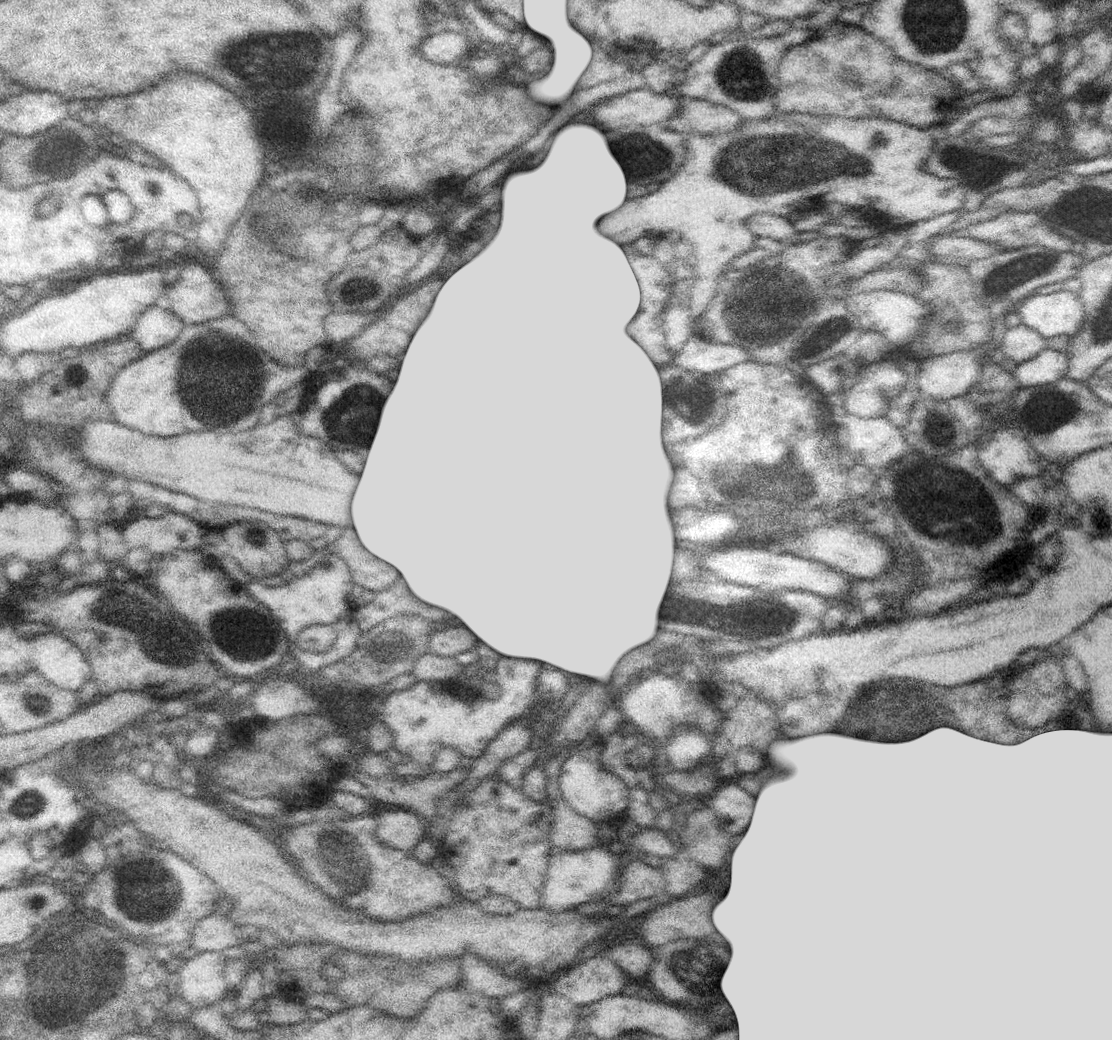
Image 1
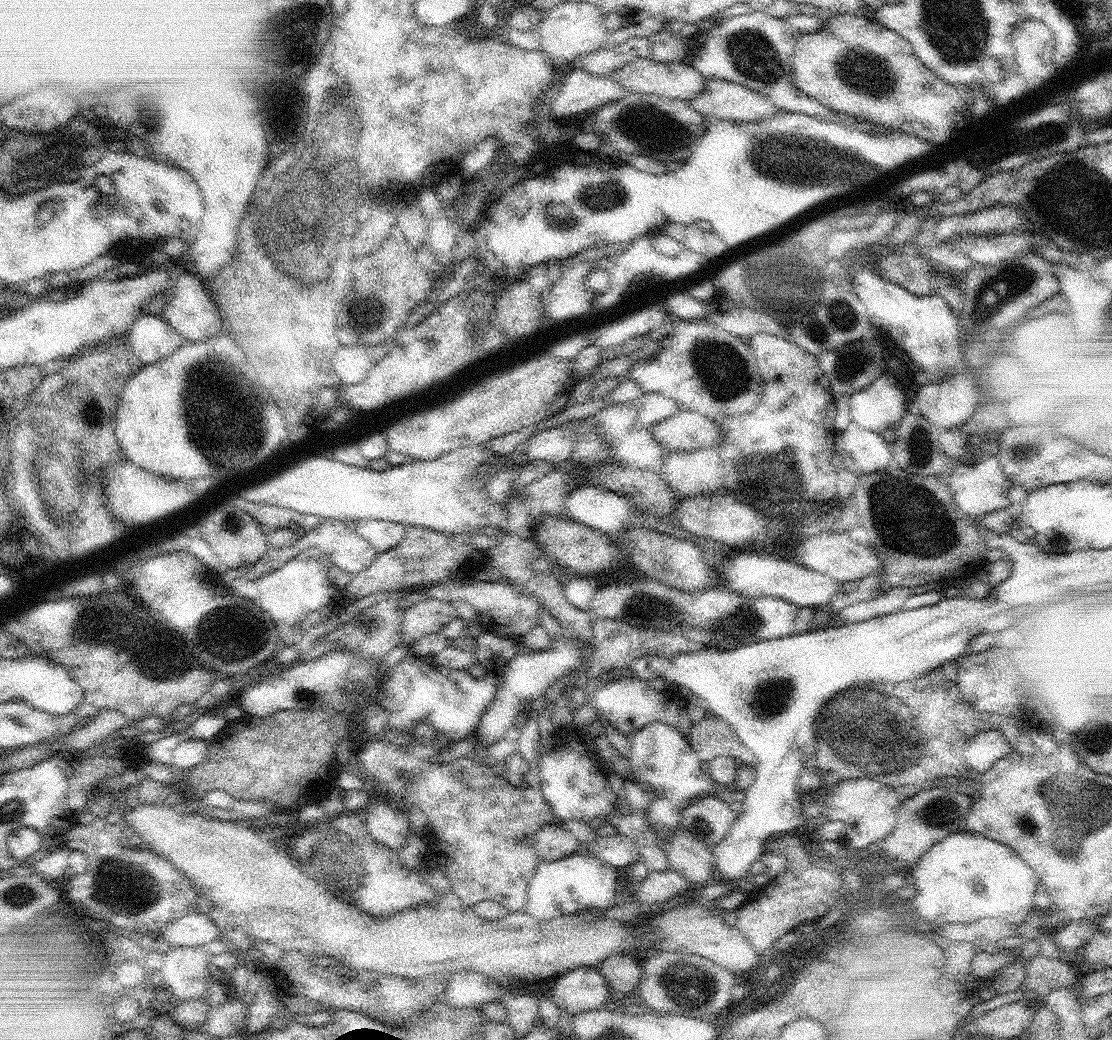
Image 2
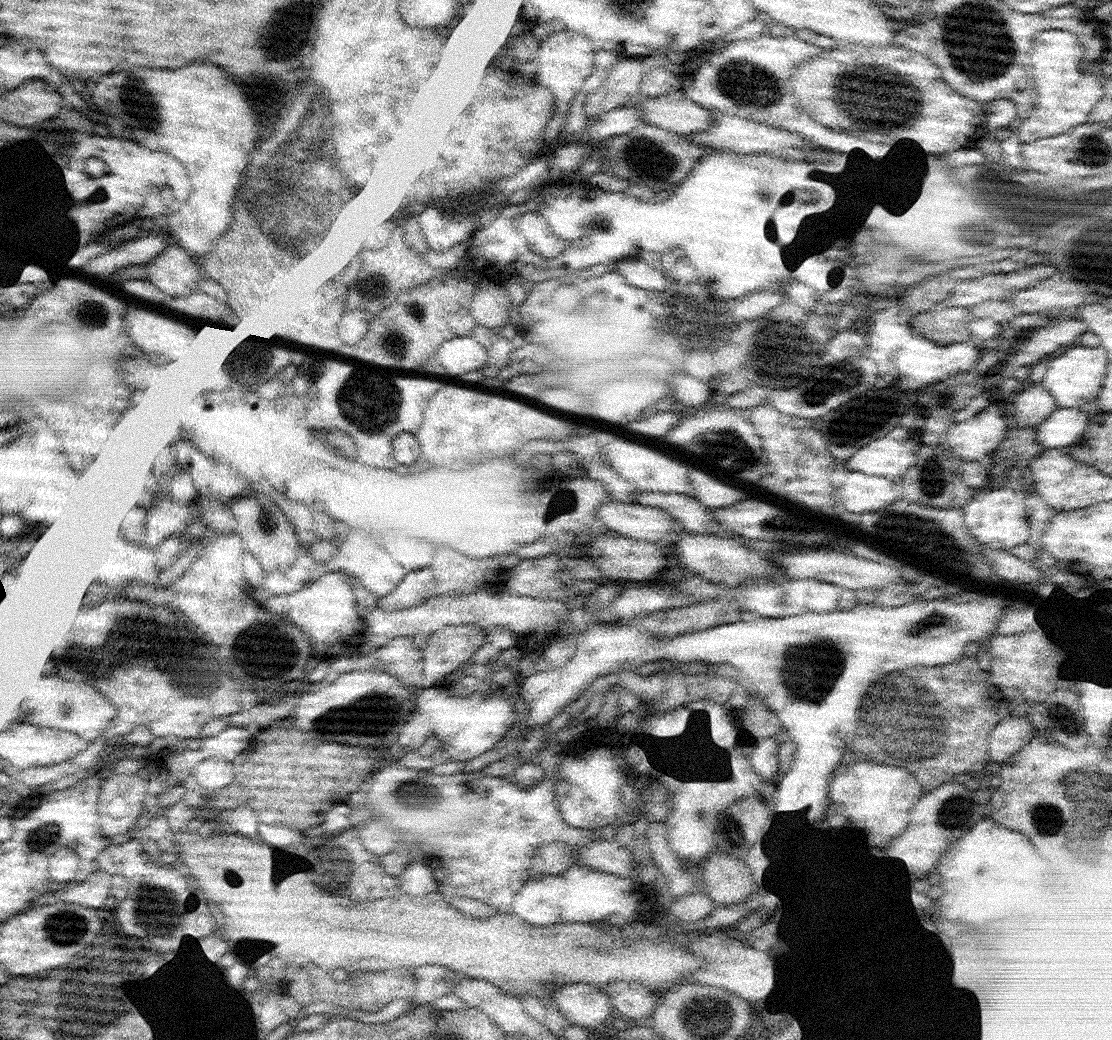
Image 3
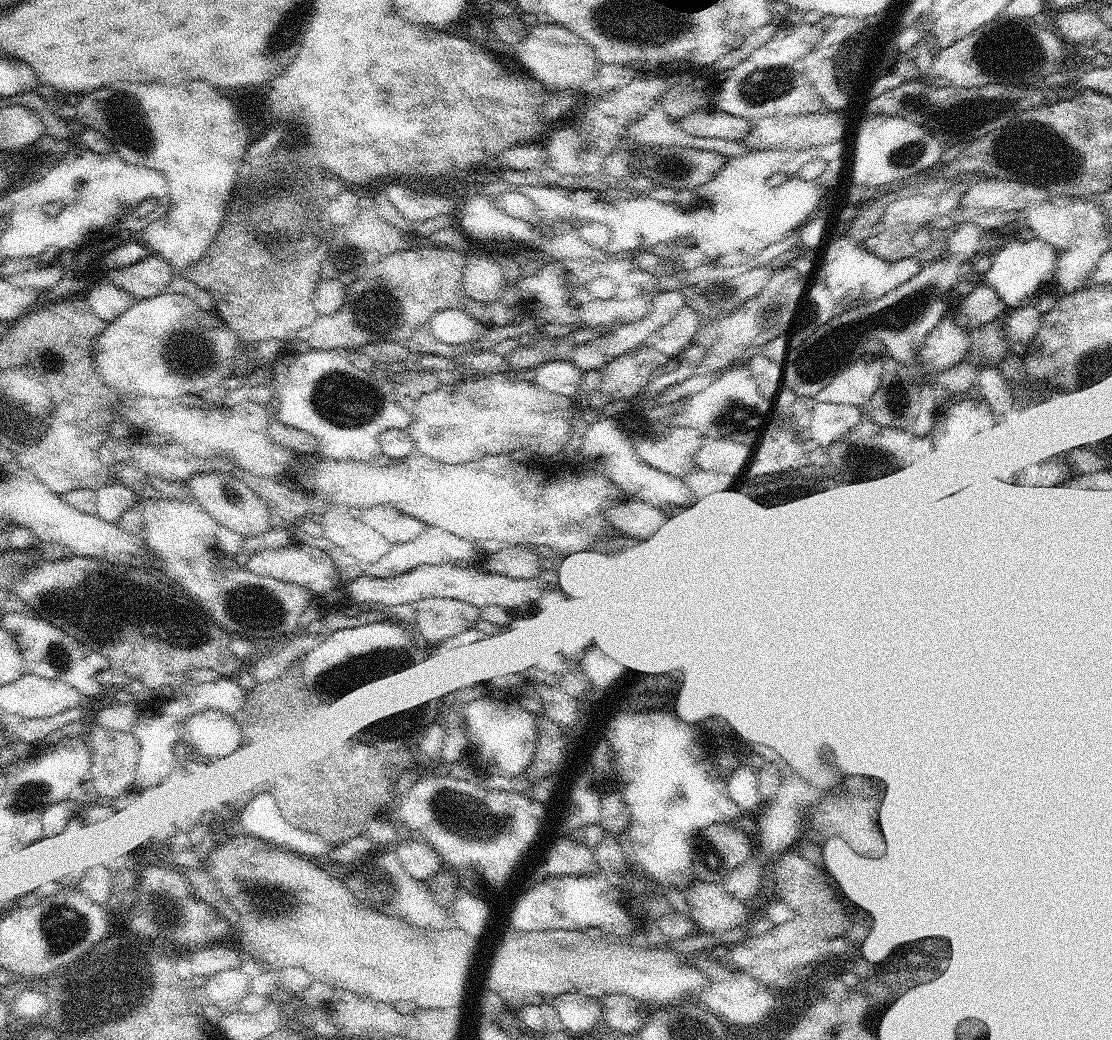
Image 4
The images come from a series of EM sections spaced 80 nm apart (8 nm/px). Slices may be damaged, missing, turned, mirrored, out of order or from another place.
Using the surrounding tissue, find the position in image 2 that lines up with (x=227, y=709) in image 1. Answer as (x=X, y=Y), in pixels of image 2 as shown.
(x=217, y=716)

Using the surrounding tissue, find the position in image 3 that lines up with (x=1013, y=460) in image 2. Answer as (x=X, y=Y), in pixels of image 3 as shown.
(x=1034, y=486)

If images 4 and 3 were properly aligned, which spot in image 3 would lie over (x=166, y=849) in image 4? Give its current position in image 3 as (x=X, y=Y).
(x=159, y=852)

